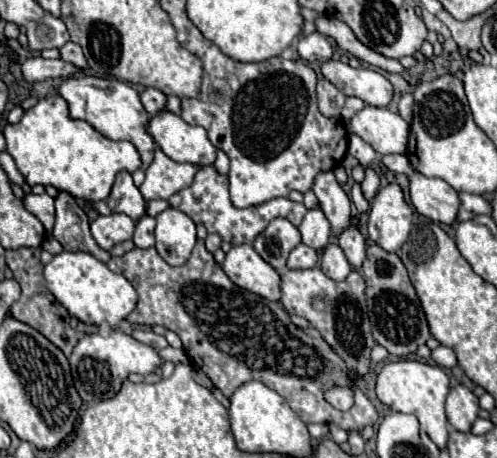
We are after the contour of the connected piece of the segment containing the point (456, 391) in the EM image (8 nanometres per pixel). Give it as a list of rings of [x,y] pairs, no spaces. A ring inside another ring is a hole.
[[[456,385],[450,389],[446,397],[446,417],[450,425],[458,431],[470,431],[480,411],[478,397],[464,385]]]

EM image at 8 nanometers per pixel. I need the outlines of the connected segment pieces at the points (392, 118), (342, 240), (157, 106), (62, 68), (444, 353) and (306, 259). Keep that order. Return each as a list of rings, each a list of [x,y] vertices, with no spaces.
[[[364,107],[350,119],[350,131],[362,137],[380,155],[406,153],[408,123],[390,109]]]
[[[350,221],[350,225],[340,233],[338,245],[344,249],[350,265],[356,267],[356,269],[360,269],[360,267],[362,267],[362,261],[364,261],[364,257],[366,257],[366,253],[364,253],[364,251],[366,251],[366,241],[364,241],[362,233],[358,231],[358,227],[356,227],[352,221]]]
[[[156,87],[144,89],[140,97],[142,97],[144,109],[146,109],[150,115],[156,115],[156,113],[160,113],[160,111],[166,109],[166,95],[164,95],[160,89],[156,89]]]
[[[30,57],[22,63],[22,77],[28,83],[36,83],[36,81],[46,81],[46,79],[54,79],[54,77],[70,77],[74,75],[78,69],[72,63],[66,63],[62,59],[44,59],[44,57]]]
[[[440,345],[438,349],[432,351],[432,359],[434,359],[440,367],[446,367],[446,369],[452,369],[452,367],[458,363],[456,353],[454,353],[450,347],[444,347],[444,345]]]
[[[300,243],[296,249],[292,249],[286,267],[288,269],[310,269],[310,267],[318,265],[318,259],[320,257],[318,257],[318,253],[314,249],[310,249],[308,245]]]

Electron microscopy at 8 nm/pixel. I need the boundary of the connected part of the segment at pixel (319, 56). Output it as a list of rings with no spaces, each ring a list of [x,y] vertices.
[[[312,33],[312,35],[306,35],[306,37],[300,37],[298,41],[298,55],[304,59],[304,61],[318,61],[318,63],[324,63],[332,57],[332,45],[328,43],[328,39],[322,35],[322,33]]]

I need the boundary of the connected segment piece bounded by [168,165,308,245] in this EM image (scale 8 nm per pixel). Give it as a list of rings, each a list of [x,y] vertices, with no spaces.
[[[214,165],[198,167],[198,173],[194,175],[192,185],[174,193],[168,199],[168,203],[170,203],[170,207],[186,213],[196,225],[204,225],[208,233],[218,233],[224,241],[228,241],[232,245],[252,243],[256,239],[256,235],[262,233],[266,229],[266,225],[276,217],[284,217],[284,219],[292,221],[294,225],[300,225],[304,213],[308,211],[302,203],[294,203],[294,201],[284,199],[284,197],[272,199],[268,203],[262,203],[262,205],[256,205],[250,209],[236,209],[230,201],[230,195],[228,195],[228,177],[220,175],[214,169]]]

